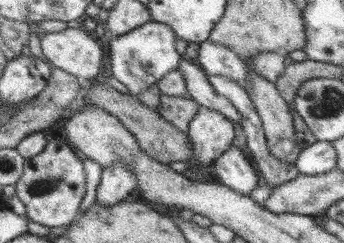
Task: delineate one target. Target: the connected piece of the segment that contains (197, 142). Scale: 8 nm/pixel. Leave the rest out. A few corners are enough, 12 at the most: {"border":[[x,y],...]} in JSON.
{"border":[[199,106],[187,135],[191,167],[211,168],[235,139],[218,111]]}

